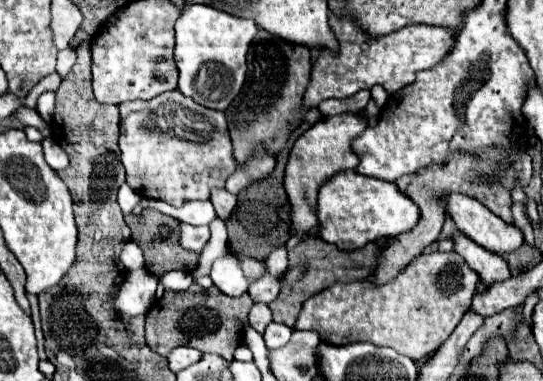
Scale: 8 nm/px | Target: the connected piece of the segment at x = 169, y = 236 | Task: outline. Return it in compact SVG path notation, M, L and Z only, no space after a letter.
M144 209L140 215L124 215L128 227L132 229L132 241L142 249L144 257L146 257L146 269L156 275L162 277L164 273L168 273L170 269L184 269L184 271L192 271L198 265L198 255L190 253L186 249L182 249L178 245L176 239L176 219L162 215L154 209Z

